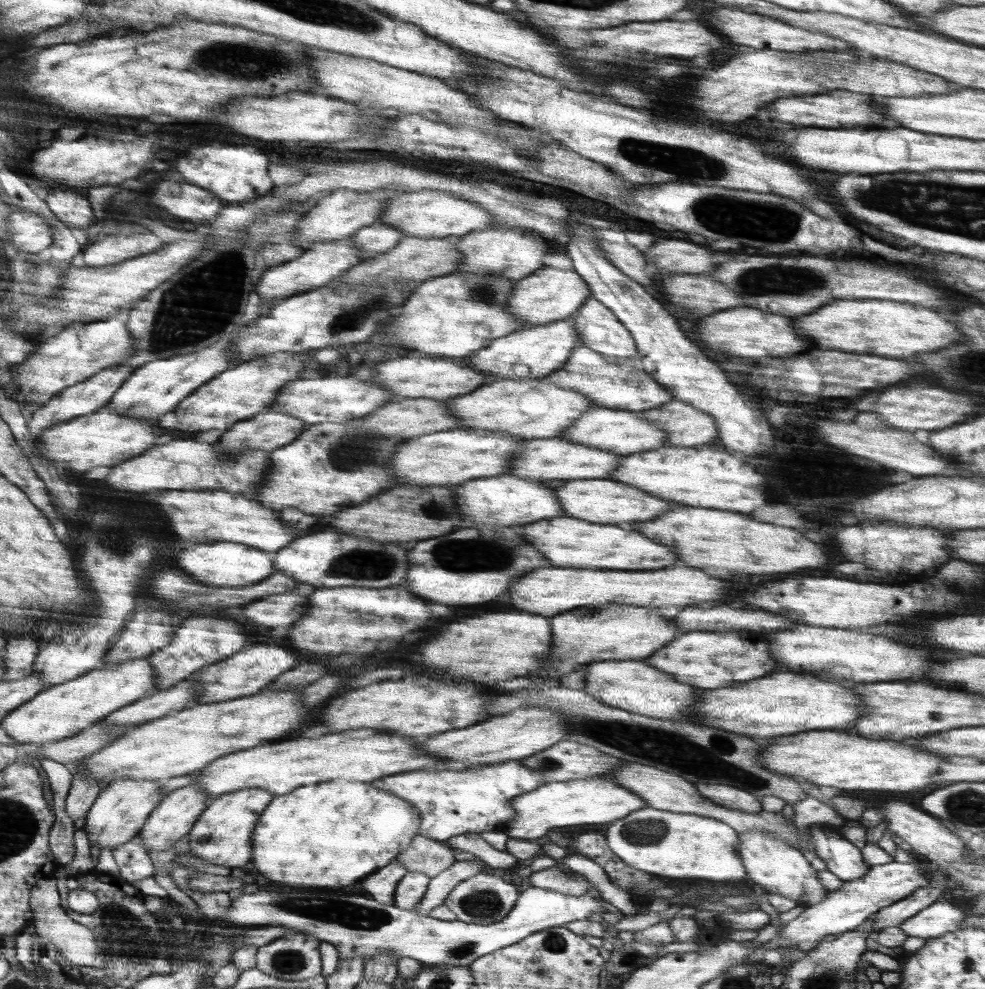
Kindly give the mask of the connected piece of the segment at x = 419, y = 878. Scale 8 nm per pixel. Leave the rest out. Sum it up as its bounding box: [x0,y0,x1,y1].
[394,871,431,910]

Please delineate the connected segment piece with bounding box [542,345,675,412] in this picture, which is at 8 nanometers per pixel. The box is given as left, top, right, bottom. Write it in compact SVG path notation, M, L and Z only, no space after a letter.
M584 345L576 346L576 349L572 350L571 358L562 368L542 377L544 383L556 383L560 387L568 387L584 393L586 397L590 397L594 406L641 412L668 405L668 402L675 400L674 395L666 387L654 380L647 372L642 372L641 368L636 372L630 368L626 370L624 365L606 364L602 362L602 354Z

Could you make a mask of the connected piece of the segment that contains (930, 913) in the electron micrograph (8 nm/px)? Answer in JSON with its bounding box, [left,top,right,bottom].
[900,898,966,938]

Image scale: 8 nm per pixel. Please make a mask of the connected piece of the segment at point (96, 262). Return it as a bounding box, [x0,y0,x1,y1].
[82,234,164,266]

